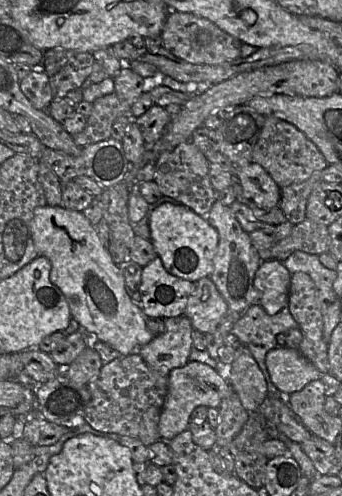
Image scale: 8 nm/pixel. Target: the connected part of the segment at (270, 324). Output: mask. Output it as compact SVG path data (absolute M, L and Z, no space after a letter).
M259 304L251 305L242 317L233 325L231 332L236 335L256 360L267 383L268 395L282 395L286 399L289 395L282 394L272 383L267 366L266 355L272 349L278 347L276 336L290 329L298 328L288 307L284 307L278 313L269 315Z

